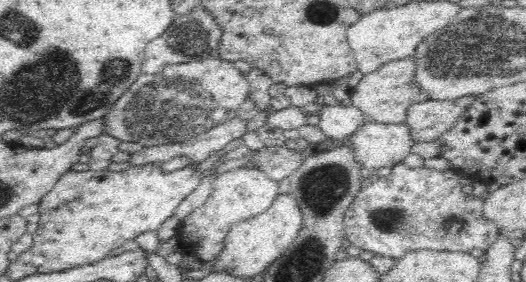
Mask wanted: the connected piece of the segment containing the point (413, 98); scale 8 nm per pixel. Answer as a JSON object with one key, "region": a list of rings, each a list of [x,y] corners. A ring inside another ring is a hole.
{"region":[[[412,56],[388,62],[380,69],[364,74],[355,88],[351,89],[352,105],[366,115],[368,122],[405,123],[410,106],[431,100],[426,92],[414,84],[416,69],[416,58]]]}

